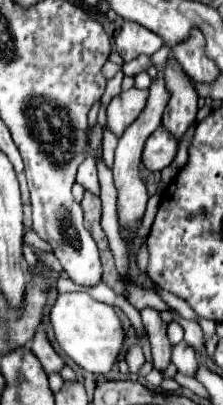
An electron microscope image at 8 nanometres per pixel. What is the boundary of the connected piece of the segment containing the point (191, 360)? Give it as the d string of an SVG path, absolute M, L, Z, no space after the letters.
M181 341L179 345L173 347L171 361L185 375L193 375L197 371L197 355L195 355L195 349L189 343L185 343L185 341Z

